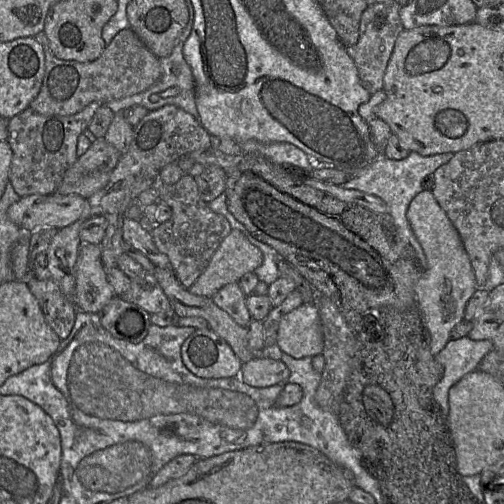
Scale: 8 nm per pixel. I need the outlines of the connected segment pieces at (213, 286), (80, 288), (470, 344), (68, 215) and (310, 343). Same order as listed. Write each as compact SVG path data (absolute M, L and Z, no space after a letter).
M232 229L189 291L211 298L222 287L238 282L245 274L253 272L262 262L262 252L241 231Z
M83 243L75 265L73 303L78 311L98 313L115 293L107 280L99 245Z
M463 337L450 339L446 346L435 356L444 367L443 378L433 389L433 397L443 414L448 414L448 394L450 388L466 374L478 370L482 359L494 349L490 340L472 340Z
M29 195L20 197L7 210L8 218L20 229L64 228L88 216L87 198L79 195Z
M304 303L282 317L276 345L296 359L322 353L323 334L315 303Z

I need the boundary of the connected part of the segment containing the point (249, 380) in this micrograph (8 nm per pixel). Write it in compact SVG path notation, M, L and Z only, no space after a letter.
M254 356L248 362L243 363L239 373L240 379L253 387L284 385L289 375L289 369L281 360L261 356Z

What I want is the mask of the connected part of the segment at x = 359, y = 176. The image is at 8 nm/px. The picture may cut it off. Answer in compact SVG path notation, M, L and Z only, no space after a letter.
M416 152L401 160L394 160L380 155L370 166L355 174L346 172L350 178L342 186L347 189L355 189L368 194L375 195L382 199L388 206L388 214L391 217L399 234L412 246L420 266L426 268L426 257L421 245L416 239L410 224L407 220L407 209L412 199L424 189L431 191L433 184L426 187L426 179L432 178L435 170L448 162L454 153L440 153L433 156L422 156Z

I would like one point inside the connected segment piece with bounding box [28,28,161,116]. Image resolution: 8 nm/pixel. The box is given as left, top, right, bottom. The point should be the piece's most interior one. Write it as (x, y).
(126, 67)

